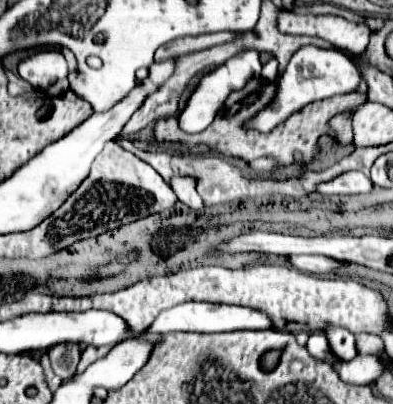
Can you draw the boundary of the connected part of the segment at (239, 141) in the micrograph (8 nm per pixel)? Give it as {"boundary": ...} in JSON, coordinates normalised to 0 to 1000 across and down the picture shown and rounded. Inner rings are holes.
{"boundary":[[[662,198],[651,223],[626,238],[621,248],[601,252],[601,257],[580,257],[560,272],[560,282],[550,287],[550,297],[509,332],[473,332],[453,317],[453,292],[438,287],[433,297],[402,297],[402,307],[392,307],[392,337],[397,347],[422,347],[422,351],[458,351],[468,371],[483,371],[494,366],[499,356],[519,356],[529,361],[534,371],[560,371],[565,381],[585,381],[585,386],[606,386],[606,391],[621,391],[626,401],[641,401],[646,391],[662,391],[662,386],[697,386],[707,396],[712,411],[728,411],[728,406],[743,406],[748,401],[748,376],[763,376],[774,386],[774,401],[789,401],[799,391],[799,381],[809,376],[809,342],[819,332],[840,332],[840,337],[855,337],[840,317],[835,317],[835,292],[850,287],[855,277],[870,277],[880,267],[906,267],[911,257],[931,252],[931,238],[921,233],[875,233],[875,238],[845,238],[845,243],[830,243],[830,248],[814,248],[814,252],[799,252],[799,257],[784,257],[779,267],[768,267],[763,277],[753,277],[748,287],[738,287],[738,297],[728,297],[728,307],[712,307],[707,317],[697,317],[692,327],[682,332],[662,332],[662,327],[636,327],[636,322],[621,322],[621,302],[631,292],[641,292],[662,267],[672,267],[692,243],[697,243],[697,228],[702,228],[702,208],[697,203],[672,203]]]}

